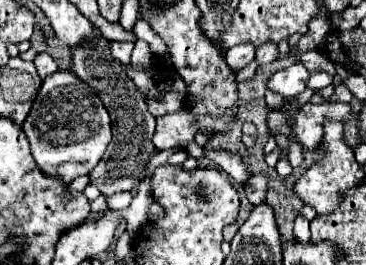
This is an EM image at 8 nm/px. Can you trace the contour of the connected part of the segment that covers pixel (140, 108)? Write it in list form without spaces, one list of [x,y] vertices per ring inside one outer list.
[[[96,30],[96,36],[96,40],[82,42],[72,48],[72,72],[98,94],[112,118],[114,138],[100,164],[90,172],[92,184],[96,184],[104,196],[110,196],[116,192],[130,190],[134,186],[134,180],[138,180],[138,172],[142,172],[146,156],[154,150],[152,136],[156,128],[156,118],[148,112],[144,94],[138,92],[124,66],[116,58],[112,58],[110,40],[106,40],[100,30]]]

